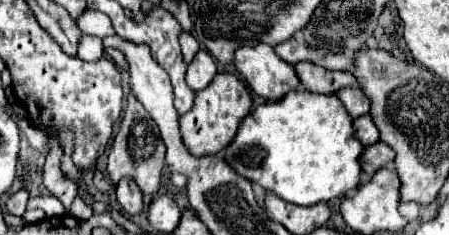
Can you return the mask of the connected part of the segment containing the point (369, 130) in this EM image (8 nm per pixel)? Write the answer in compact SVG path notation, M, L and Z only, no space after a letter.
M359 116L355 122L355 134L359 134L359 140L365 144L365 146L371 146L375 142L379 142L379 130L377 126L373 124L371 116Z

